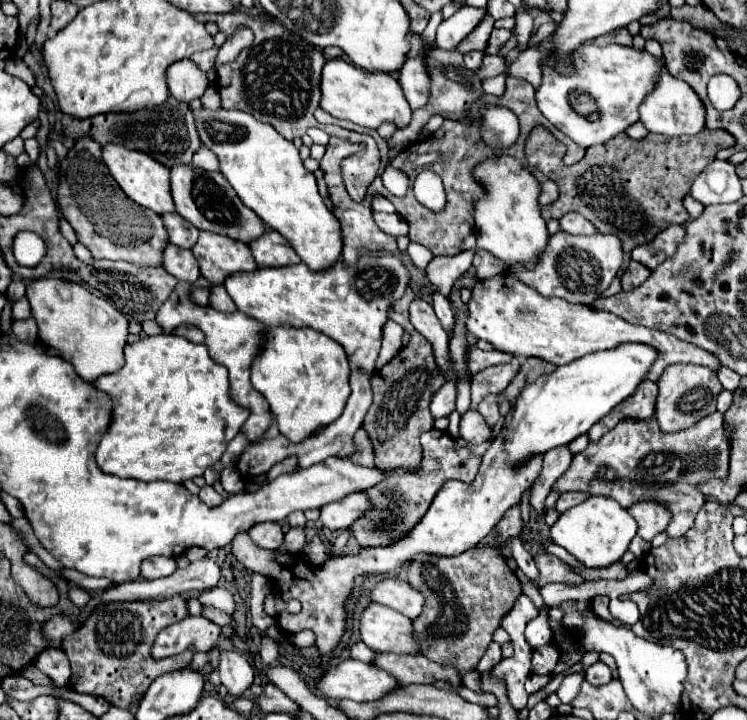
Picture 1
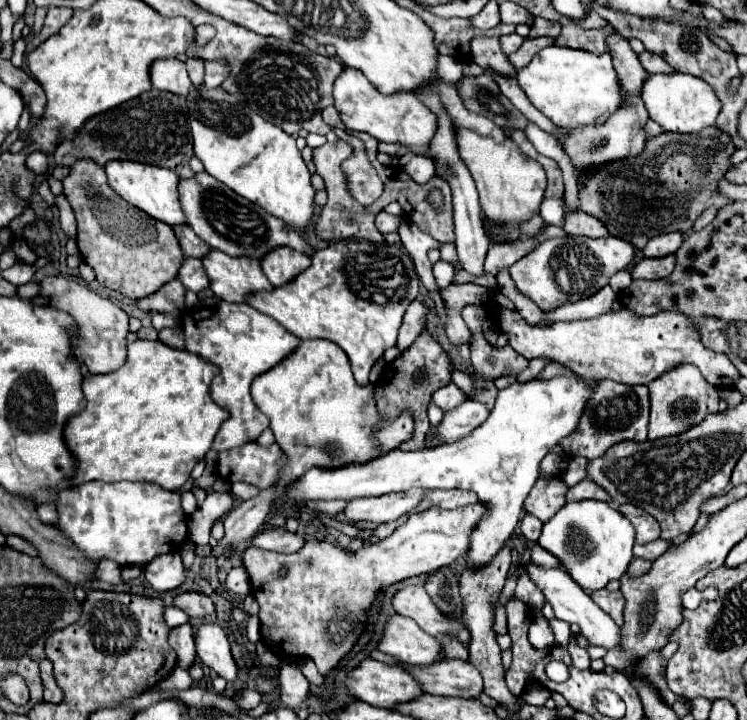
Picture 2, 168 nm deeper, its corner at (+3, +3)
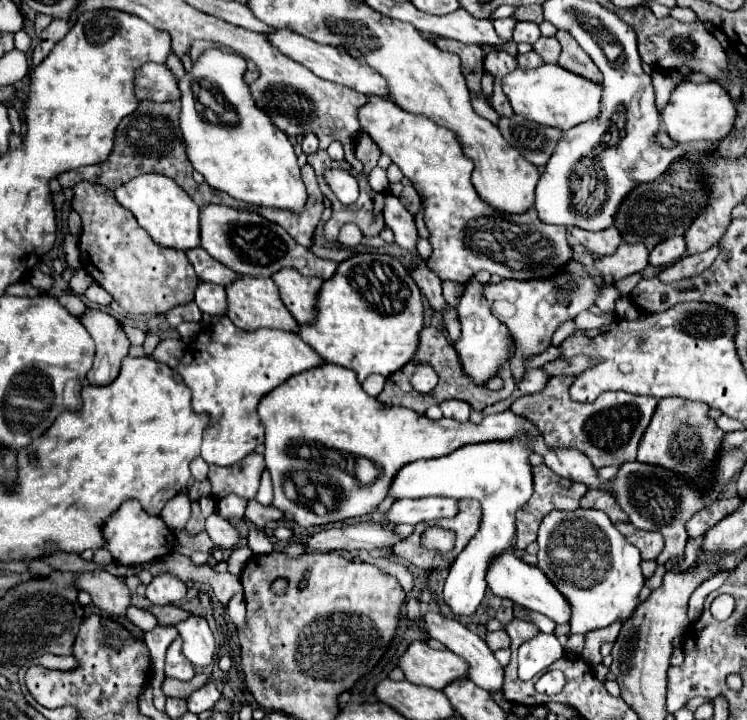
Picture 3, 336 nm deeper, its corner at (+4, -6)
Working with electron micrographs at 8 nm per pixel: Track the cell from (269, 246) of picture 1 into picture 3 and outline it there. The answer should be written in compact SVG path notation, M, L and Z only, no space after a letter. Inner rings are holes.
M281 268L271 278L277 284L287 310L299 324L305 324L305 320L313 316L313 300L317 296L317 288L321 288L321 280L317 276L303 276L295 268Z

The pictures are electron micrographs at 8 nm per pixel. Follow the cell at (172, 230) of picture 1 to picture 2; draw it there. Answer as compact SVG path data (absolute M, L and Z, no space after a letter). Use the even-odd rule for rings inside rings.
M174 227L176 237L180 239L180 247L184 251L186 257L196 257L196 259L204 259L206 251L212 251L212 247L208 243L204 243L202 239L198 239L198 235L194 235L194 231L190 227L186 227L186 237L182 227Z

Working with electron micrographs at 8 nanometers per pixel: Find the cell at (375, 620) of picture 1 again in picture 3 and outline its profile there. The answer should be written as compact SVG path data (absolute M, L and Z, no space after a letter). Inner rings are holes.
M419 640L409 644L397 666L403 670L409 682L433 690L443 690L449 680L457 680L467 674L467 664L451 650L435 650L427 642Z

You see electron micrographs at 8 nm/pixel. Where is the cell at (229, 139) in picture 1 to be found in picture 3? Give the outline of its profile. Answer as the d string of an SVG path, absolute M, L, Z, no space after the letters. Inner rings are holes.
M211 48L193 62L193 70L179 80L181 88L181 132L187 142L187 156L197 172L203 174L205 182L227 192L231 198L267 206L281 208L301 214L307 204L307 188L301 180L297 156L291 142L273 122L259 112L249 96L249 86L243 82L245 60L233 52ZM193 82L205 84L207 90L215 94L215 108L195 106Z

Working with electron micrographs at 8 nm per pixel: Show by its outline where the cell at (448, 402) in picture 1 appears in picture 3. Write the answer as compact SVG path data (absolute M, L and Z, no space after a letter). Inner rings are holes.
M443 400L441 410L443 410L445 418L469 420L469 404L463 400Z

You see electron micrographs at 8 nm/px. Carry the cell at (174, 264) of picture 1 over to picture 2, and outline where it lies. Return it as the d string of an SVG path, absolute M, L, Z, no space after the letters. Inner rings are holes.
M184 259L182 269L178 273L178 279L184 283L186 289L190 289L194 293L200 293L210 287L210 279L208 279L200 259Z

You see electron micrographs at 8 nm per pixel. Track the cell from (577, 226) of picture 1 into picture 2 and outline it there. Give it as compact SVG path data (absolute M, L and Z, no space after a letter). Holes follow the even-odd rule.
M572 213L566 223L564 229L568 235L586 235L586 237L606 237L608 229L604 227L602 221L598 221L596 217L588 215L588 213Z

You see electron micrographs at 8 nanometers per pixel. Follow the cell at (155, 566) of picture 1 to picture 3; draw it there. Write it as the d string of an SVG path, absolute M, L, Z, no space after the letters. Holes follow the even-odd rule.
M163 572L163 574L157 574L151 584L147 586L147 598L153 602L153 604L175 604L179 602L183 596L187 594L187 586L183 580L179 580L177 576L169 574L169 572Z

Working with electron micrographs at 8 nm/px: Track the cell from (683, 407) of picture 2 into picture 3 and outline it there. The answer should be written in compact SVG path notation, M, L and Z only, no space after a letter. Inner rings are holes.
M679 396L661 398L651 424L645 430L645 436L639 446L639 462L653 462L663 468L673 470L677 476L697 476L697 470L713 462L713 452L721 442L723 430L717 428L715 420L709 418L709 406L703 402L691 402Z

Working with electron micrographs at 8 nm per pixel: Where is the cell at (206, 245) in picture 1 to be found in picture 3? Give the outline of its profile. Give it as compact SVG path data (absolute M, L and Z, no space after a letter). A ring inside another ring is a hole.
M237 274L237 280L225 286L227 292L227 318L231 318L233 324L237 324L243 330L255 330L255 328L281 328L291 332L291 328L297 328L297 322L293 320L291 312L281 304L281 298L277 296L277 286L271 278L257 278L257 276L243 276Z

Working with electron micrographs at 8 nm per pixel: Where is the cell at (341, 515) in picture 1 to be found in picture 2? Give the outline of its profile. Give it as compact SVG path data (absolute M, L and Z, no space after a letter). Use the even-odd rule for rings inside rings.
M412 489L412 491L400 491L400 493L380 495L380 497L352 499L348 501L344 517L348 521L388 523L410 513L424 497L426 497L424 489Z

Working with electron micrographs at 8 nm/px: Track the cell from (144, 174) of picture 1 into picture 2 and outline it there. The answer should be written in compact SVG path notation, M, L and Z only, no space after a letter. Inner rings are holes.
M112 161L106 165L106 175L108 175L108 185L126 203L132 203L136 209L148 213L152 219L158 219L170 227L188 225L186 217L182 215L182 207L178 199L180 177L174 171L166 167L148 167L144 163L134 163L134 161Z

